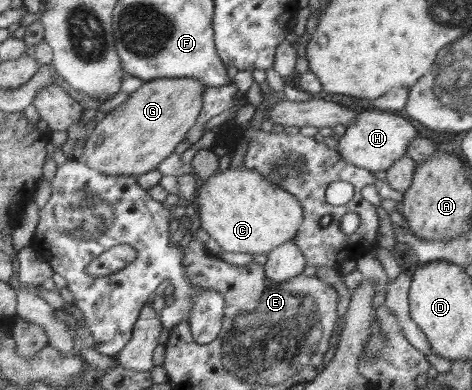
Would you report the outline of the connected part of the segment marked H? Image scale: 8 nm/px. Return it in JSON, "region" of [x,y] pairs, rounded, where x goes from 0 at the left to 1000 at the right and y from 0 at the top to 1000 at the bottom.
{"region":[[[767,285],[748,303],[744,315],[718,336],[710,390],[733,418],[756,431],[771,431],[790,446],[799,438],[822,436],[835,421],[835,410],[860,400],[860,377],[881,346],[886,346],[886,336],[873,323],[873,313],[860,310],[831,287]]]}

